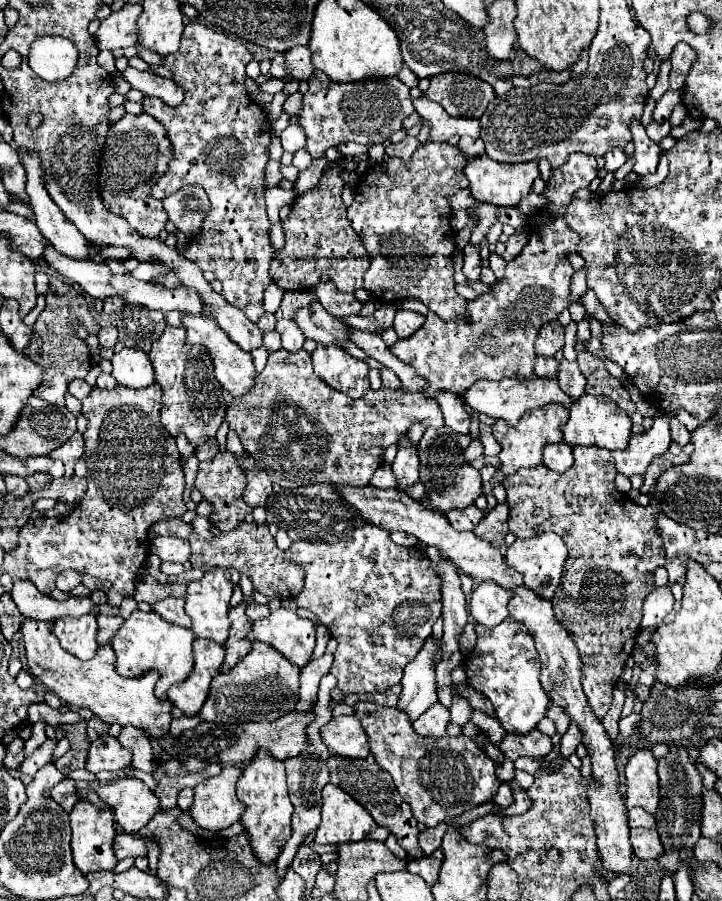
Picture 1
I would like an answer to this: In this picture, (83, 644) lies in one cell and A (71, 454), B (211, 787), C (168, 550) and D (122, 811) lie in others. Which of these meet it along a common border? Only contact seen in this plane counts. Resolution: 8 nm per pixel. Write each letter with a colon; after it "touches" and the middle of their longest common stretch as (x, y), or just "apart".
A: apart
B: apart
C: apart
D: apart

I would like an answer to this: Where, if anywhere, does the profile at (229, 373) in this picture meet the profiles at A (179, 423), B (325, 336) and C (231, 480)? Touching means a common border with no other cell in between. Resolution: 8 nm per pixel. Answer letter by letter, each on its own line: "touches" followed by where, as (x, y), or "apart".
A: touches (206, 352)
B: apart
C: apart

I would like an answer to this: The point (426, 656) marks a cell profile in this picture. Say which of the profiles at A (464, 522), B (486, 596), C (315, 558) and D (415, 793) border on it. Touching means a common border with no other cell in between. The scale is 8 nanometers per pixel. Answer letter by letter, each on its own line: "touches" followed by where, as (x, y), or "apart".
A: apart
B: apart
C: touches (413, 658)
D: touches (404, 713)

